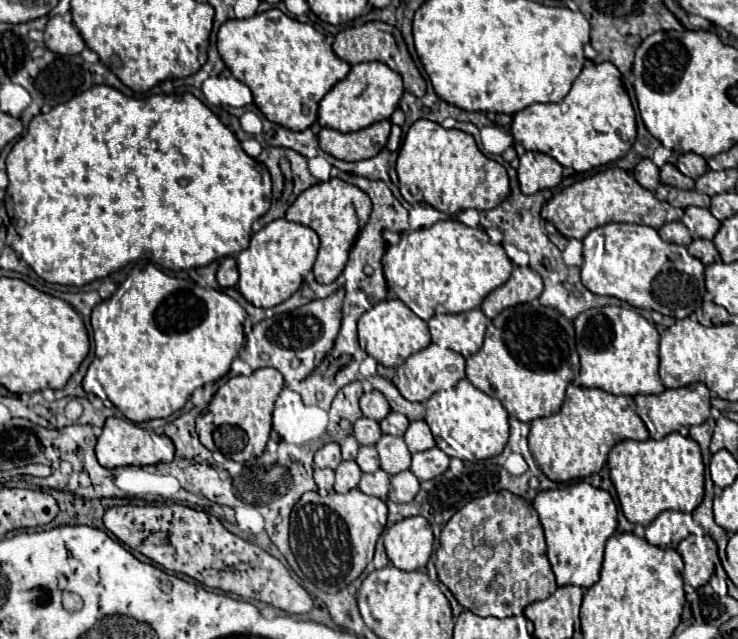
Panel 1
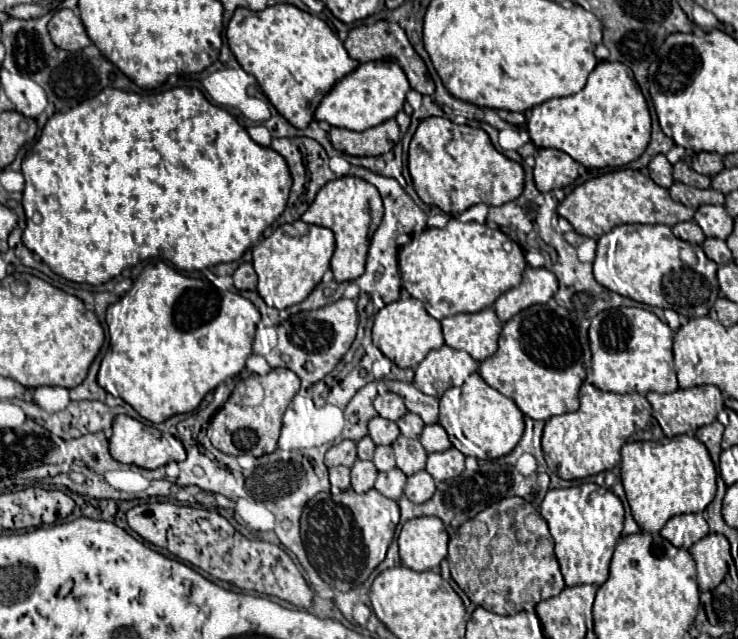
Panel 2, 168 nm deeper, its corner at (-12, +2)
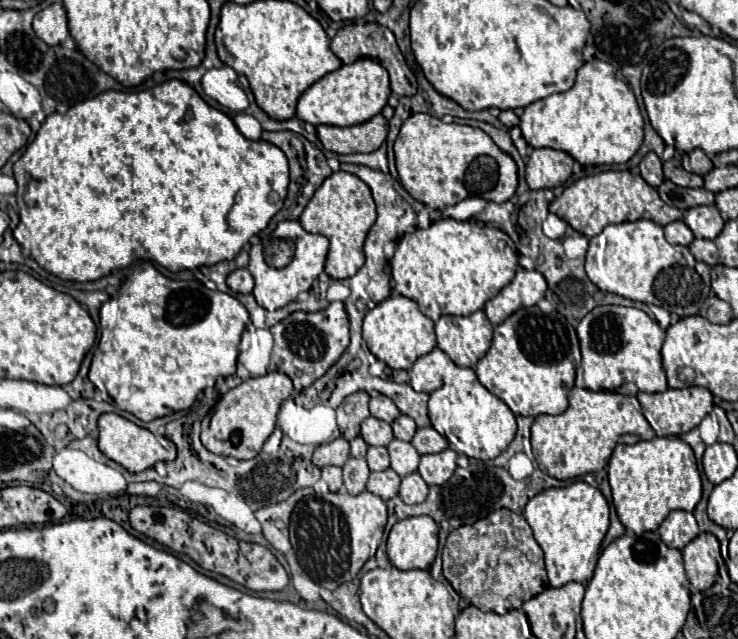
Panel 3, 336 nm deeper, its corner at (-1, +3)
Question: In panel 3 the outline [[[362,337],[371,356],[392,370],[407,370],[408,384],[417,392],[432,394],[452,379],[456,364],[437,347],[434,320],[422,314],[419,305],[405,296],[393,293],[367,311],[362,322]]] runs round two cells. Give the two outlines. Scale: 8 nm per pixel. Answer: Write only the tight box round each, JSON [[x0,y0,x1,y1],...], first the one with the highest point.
[[362,293,437,371],[408,347,456,394]]

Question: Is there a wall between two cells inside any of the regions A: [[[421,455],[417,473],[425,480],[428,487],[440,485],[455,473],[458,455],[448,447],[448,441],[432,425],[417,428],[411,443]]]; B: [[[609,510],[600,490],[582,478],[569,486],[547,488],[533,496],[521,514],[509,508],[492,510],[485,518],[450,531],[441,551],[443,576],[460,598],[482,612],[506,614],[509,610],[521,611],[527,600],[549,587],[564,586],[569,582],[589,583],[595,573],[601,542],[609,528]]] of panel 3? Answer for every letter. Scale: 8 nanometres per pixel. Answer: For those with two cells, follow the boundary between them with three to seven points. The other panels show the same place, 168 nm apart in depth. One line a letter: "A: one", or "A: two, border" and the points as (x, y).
A: two, border (447, 446), (440, 451), (421, 455)
B: two, border (522, 512), (534, 539), (542, 550), (543, 562), (550, 586)

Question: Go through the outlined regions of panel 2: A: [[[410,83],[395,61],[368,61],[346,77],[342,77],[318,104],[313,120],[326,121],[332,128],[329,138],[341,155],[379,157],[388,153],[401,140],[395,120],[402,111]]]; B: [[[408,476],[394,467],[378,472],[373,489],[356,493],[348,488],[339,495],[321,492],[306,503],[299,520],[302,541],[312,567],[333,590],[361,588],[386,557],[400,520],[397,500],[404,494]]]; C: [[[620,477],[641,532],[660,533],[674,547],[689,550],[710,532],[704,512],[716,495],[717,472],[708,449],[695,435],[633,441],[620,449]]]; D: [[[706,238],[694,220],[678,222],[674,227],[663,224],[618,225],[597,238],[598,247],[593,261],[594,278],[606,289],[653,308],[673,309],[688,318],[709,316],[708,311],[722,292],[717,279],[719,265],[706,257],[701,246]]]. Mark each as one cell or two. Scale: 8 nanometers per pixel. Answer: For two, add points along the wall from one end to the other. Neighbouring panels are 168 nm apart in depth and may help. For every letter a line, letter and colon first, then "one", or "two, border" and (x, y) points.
A: two, border (394, 118), (388, 118), (374, 126), (359, 131), (332, 126)
B: two, border (373, 488), (385, 495), (396, 500)
C: two, border (703, 513), (701, 511), (676, 514), (661, 527), (659, 532)
D: two, border (671, 227), (671, 231), (676, 236), (700, 245)

